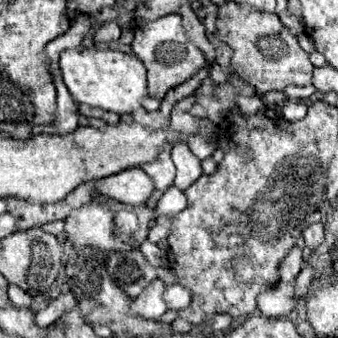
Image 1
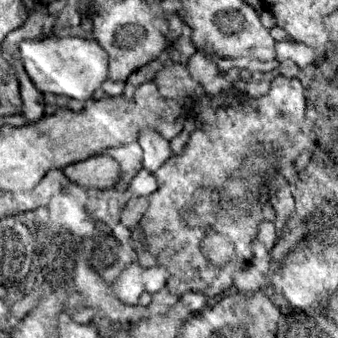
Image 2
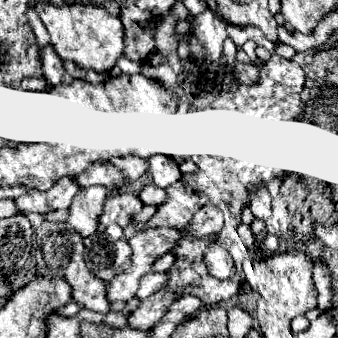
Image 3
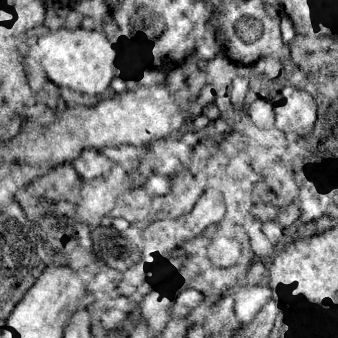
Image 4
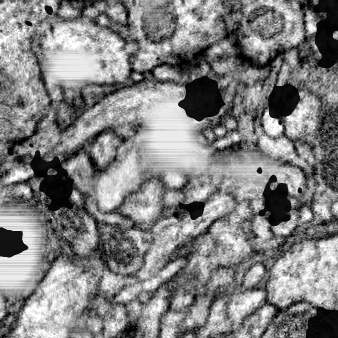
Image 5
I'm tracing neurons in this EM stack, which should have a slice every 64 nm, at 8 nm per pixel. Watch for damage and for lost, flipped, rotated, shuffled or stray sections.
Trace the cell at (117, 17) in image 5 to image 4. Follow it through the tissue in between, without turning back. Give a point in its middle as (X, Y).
(98, 5)

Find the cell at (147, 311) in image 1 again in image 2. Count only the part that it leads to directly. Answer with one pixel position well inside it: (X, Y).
(128, 288)

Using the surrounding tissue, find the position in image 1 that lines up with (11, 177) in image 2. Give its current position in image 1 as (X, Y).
(43, 186)

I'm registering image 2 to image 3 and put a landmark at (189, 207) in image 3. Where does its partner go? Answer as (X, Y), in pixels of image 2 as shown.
(183, 190)

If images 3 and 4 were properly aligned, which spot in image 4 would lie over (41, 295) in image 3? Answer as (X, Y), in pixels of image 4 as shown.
(51, 294)

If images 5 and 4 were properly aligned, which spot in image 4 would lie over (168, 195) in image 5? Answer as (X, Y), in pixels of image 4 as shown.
(158, 200)

